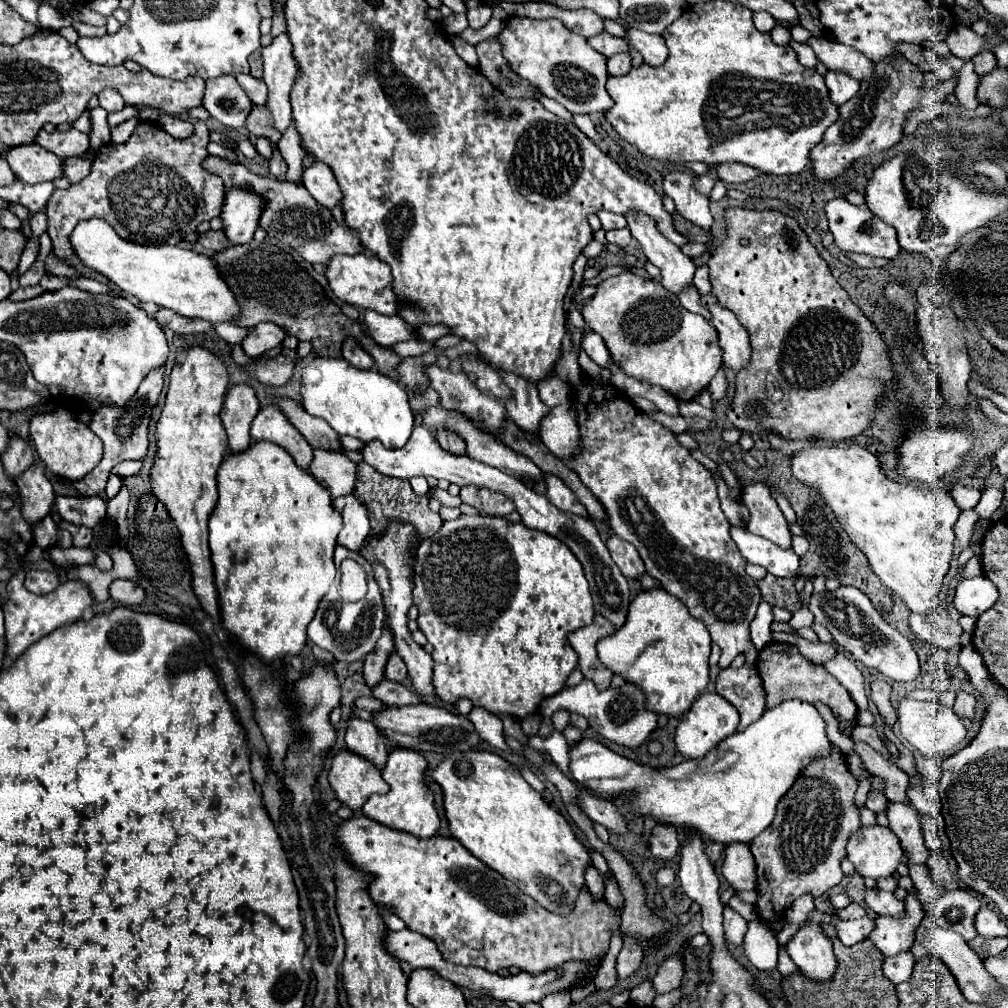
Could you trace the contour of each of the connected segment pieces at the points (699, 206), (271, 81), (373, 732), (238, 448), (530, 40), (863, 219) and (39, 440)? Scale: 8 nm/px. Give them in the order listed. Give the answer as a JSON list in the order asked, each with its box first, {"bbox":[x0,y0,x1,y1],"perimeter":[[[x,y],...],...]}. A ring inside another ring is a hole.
[{"bbox":[662,172,712,232],"perimeter":[[[688,172],[666,174],[662,180],[662,188],[674,200],[676,210],[684,220],[710,232],[712,214],[708,210],[708,196],[702,196],[692,188],[692,176]]]},{"bbox":[262,34,300,134],"perimeter":[[[284,34],[276,36],[270,46],[262,48],[264,82],[268,86],[266,108],[270,112],[270,124],[280,134],[290,126],[290,90],[296,82],[300,66],[292,56],[292,42]]]},{"bbox":[346,718,388,770],"perimeter":[[[350,718],[348,730],[346,730],[346,746],[350,752],[362,756],[370,764],[374,764],[378,770],[384,768],[388,750],[386,750],[384,738],[380,738],[380,732],[372,722]]]},{"bbox":[220,384,258,454],"perimeter":[[[244,384],[232,386],[226,394],[226,400],[220,412],[224,430],[228,434],[230,454],[238,454],[252,444],[248,430],[256,414],[258,414],[258,400],[254,396],[254,390]]]},{"bbox":[498,18,614,112],"perimeter":[[[508,18],[506,28],[498,34],[502,44],[502,56],[510,68],[542,94],[554,98],[570,112],[608,110],[614,102],[606,92],[606,58],[592,50],[584,36],[576,36],[558,20],[532,20],[532,18]]]},{"bbox":[826,198,900,258],"perimeter":[[[834,198],[826,204],[826,216],[830,232],[834,234],[834,242],[842,252],[858,252],[882,258],[894,258],[900,252],[896,230],[890,224],[884,224],[878,216],[872,216],[868,208],[858,208],[850,204],[846,198]]]},{"bbox":[30,408,102,480],"perimeter":[[[60,408],[54,412],[40,412],[34,414],[30,420],[30,438],[34,442],[34,448],[50,474],[66,478],[66,480],[80,480],[90,470],[96,468],[96,464],[102,458],[102,440],[82,422],[72,418],[72,412]]]}]

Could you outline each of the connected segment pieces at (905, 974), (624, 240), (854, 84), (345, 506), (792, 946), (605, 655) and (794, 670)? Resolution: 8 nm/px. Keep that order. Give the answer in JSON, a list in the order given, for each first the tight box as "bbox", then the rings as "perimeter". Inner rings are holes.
[{"bbox":[882,952,914,984],"perimeter":[[[902,952],[898,956],[886,958],[882,964],[884,976],[892,982],[892,984],[900,984],[906,982],[912,976],[912,968],[914,968],[914,956],[910,952]]]},{"bbox":[606,228,630,248],"perimeter":[[[628,228],[608,230],[608,232],[606,232],[606,240],[612,242],[612,244],[616,244],[616,246],[620,246],[620,248],[624,248],[624,246],[628,246],[628,242],[630,242],[630,232],[628,232]]]},{"bbox":[824,72,860,106],"perimeter":[[[828,72],[824,76],[824,80],[826,80],[826,86],[830,90],[832,104],[838,104],[838,106],[848,102],[858,92],[858,88],[860,88],[858,80],[850,78],[850,76],[842,74],[842,72]]]},{"bbox":[332,494,370,552],"perimeter":[[[352,494],[336,498],[332,504],[334,504],[336,512],[340,512],[340,516],[344,520],[344,528],[342,528],[340,536],[338,536],[338,544],[342,544],[342,546],[346,546],[350,550],[362,552],[364,544],[366,544],[366,538],[370,534],[366,508]]]},{"bbox":[786,922,836,982],"perimeter":[[[806,922],[786,944],[788,956],[796,962],[804,976],[812,980],[826,982],[836,970],[836,958],[832,952],[832,942],[824,934],[820,922]]]},{"bbox":[596,588,710,718],"perimeter":[[[656,588],[656,590],[644,590],[640,592],[634,602],[628,608],[628,616],[622,628],[618,628],[612,636],[598,640],[596,650],[598,650],[598,658],[600,662],[612,670],[616,676],[622,676],[626,682],[634,684],[636,688],[640,688],[644,692],[644,704],[648,708],[648,712],[654,712],[658,716],[674,716],[680,718],[682,714],[686,714],[692,706],[692,702],[706,690],[706,686],[710,684],[710,666],[708,666],[708,658],[710,658],[710,634],[704,628],[704,624],[700,624],[700,620],[692,618],[688,608],[676,600],[672,594]]]},{"bbox":[756,642,858,722],"perimeter":[[[770,642],[758,654],[756,666],[766,688],[766,708],[778,706],[786,698],[798,698],[804,702],[824,702],[832,710],[838,722],[856,722],[858,708],[852,702],[848,690],[824,666],[812,664],[810,660],[806,660],[796,646],[784,644],[784,642]]]}]

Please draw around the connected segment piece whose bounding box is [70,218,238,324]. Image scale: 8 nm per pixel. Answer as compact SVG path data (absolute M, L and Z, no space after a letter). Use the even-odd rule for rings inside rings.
M100 218L82 220L80 224L76 224L76 228L72 230L72 236L70 236L70 244L72 244L74 256L86 268L90 268L94 272L100 272L110 282L114 282L124 294L132 294L140 302L154 302L154 304L170 308L170 310L174 310L174 312L178 312L182 316L204 318L204 320L208 320L212 324L214 322L228 322L238 314L238 304L234 300L234 294L230 292L230 288L226 286L222 276L218 274L216 264L208 256L196 254L196 252L180 248L180 246L132 244L132 242L116 236L116 230L110 224L106 224L104 220L100 220Z

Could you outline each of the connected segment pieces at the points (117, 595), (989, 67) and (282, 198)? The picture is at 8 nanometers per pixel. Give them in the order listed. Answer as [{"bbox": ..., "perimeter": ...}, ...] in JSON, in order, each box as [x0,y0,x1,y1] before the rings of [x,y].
[{"bbox":[110,580,144,606],"perimeter":[[[114,580],[110,584],[110,598],[120,606],[138,606],[144,600],[144,590],[132,580]]]},{"bbox":[972,50,996,76],"perimeter":[[[988,50],[976,54],[976,56],[972,58],[972,62],[974,62],[974,70],[976,70],[978,76],[984,76],[984,74],[988,74],[988,72],[992,72],[992,70],[996,68],[996,58],[994,58],[994,54],[988,52]]]},{"bbox":[204,156,364,264],"perimeter":[[[208,156],[204,160],[204,168],[224,180],[226,192],[228,188],[244,186],[264,196],[266,202],[264,202],[264,212],[260,216],[258,228],[262,228],[270,238],[292,246],[306,262],[326,264],[334,254],[358,254],[364,250],[356,232],[350,230],[346,224],[338,224],[332,218],[328,208],[322,208],[320,204],[316,204],[316,200],[312,200],[312,196],[308,196],[304,186],[296,186],[292,182],[280,182],[276,178],[258,176],[252,170],[248,170],[244,164],[236,164],[218,156]]]}]

